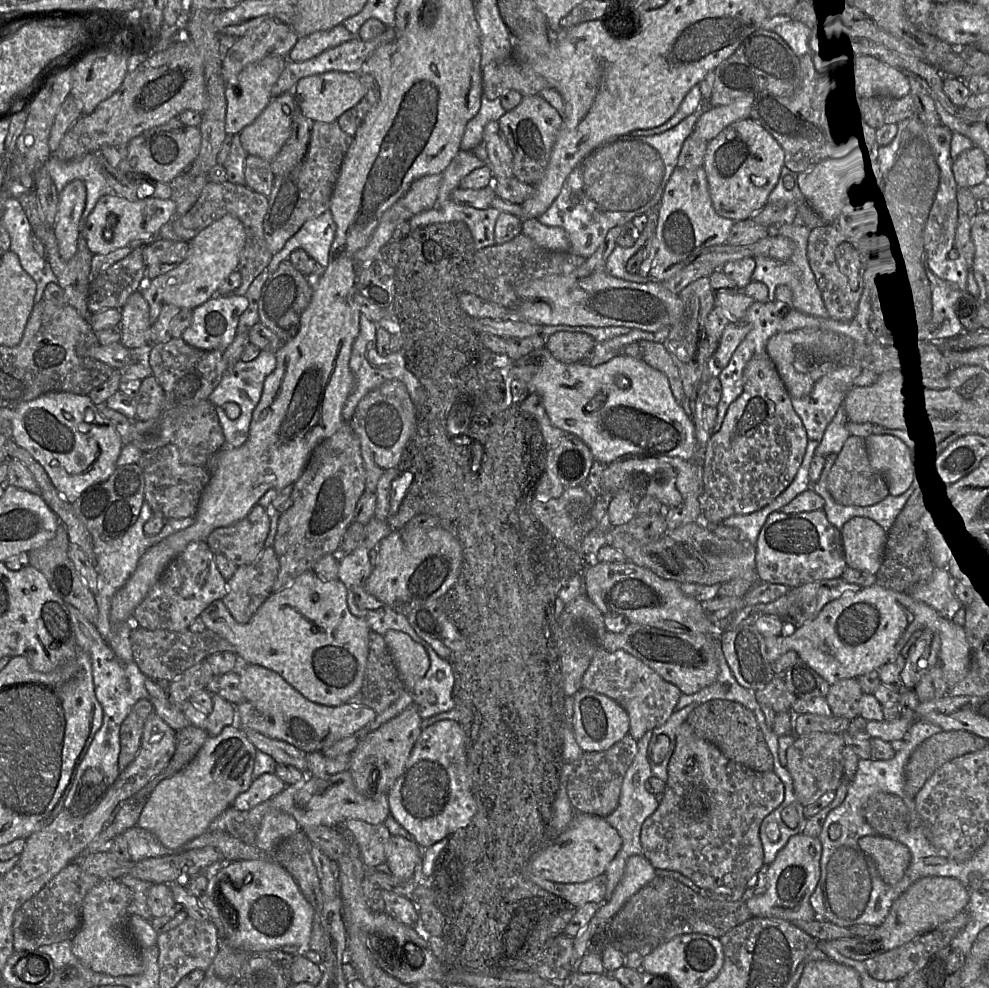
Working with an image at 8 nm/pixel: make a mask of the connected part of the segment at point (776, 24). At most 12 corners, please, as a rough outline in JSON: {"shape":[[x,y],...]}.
{"shape":[[773,17],[767,29],[799,58],[810,54],[811,28],[789,17]]}

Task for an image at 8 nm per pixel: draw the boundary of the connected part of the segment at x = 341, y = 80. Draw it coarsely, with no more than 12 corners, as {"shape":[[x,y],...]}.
{"shape":[[357,74],[302,78],[289,92],[314,122],[332,123],[363,99]]}

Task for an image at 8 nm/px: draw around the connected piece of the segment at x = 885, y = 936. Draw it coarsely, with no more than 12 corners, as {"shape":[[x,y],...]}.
{"shape":[[925,877],[865,937],[828,941],[864,962],[965,910],[958,879]]}

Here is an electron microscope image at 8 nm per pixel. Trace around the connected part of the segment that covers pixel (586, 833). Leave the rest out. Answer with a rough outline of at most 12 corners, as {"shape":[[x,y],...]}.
{"shape":[[578,812],[532,856],[552,882],[604,874],[621,836],[604,817]]}

